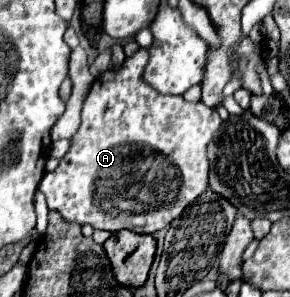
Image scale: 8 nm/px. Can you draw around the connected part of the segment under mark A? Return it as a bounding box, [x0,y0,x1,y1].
[39,50,221,234]

